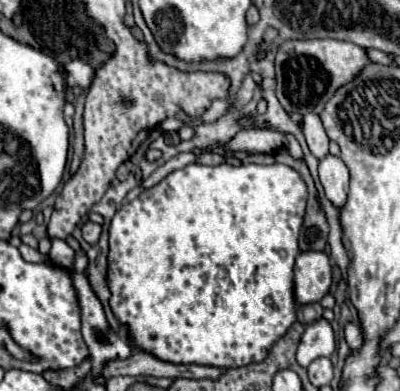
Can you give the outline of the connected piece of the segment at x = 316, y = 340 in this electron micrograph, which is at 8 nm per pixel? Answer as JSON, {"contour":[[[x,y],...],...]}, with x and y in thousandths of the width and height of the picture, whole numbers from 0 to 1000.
{"contour":[[[810,811],[765,831],[765,847],[750,867],[745,882],[745,928],[755,939],[770,939],[785,918],[795,913],[825,913],[840,893],[840,872],[835,872],[835,847],[825,821],[815,821]]]}

